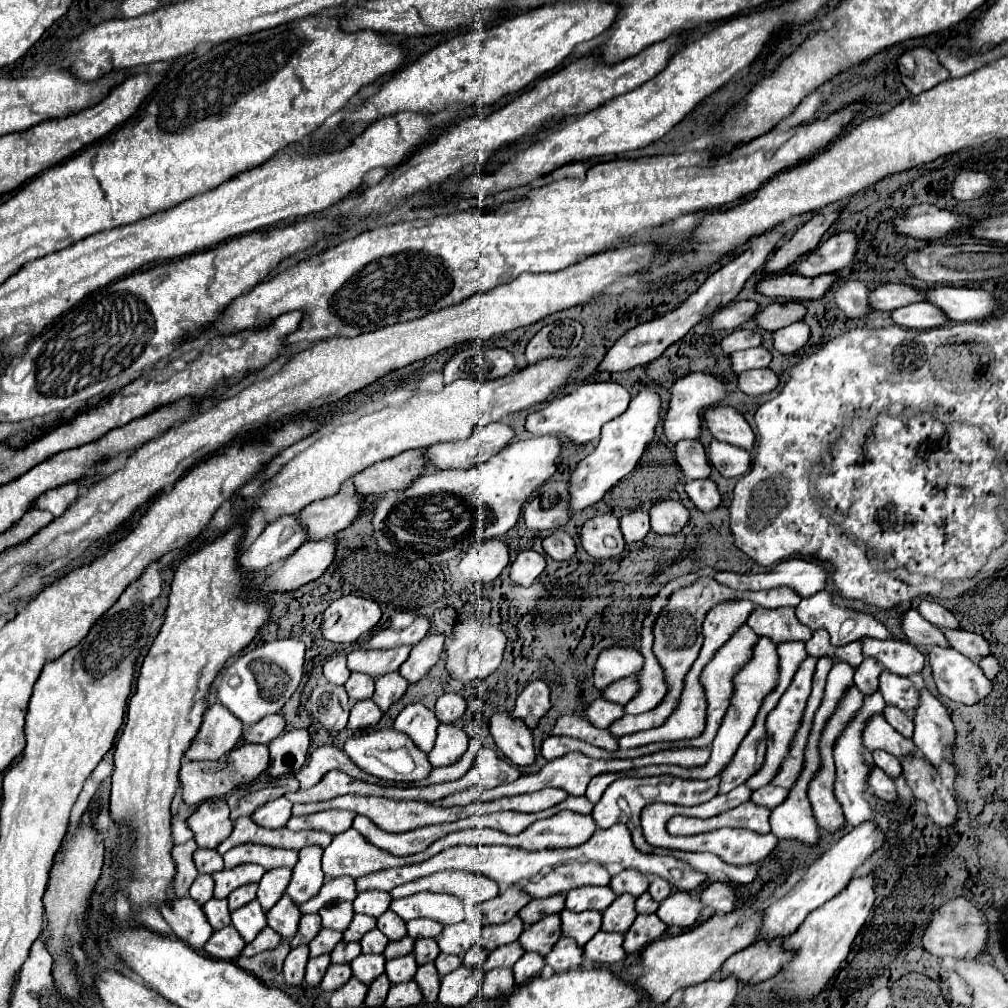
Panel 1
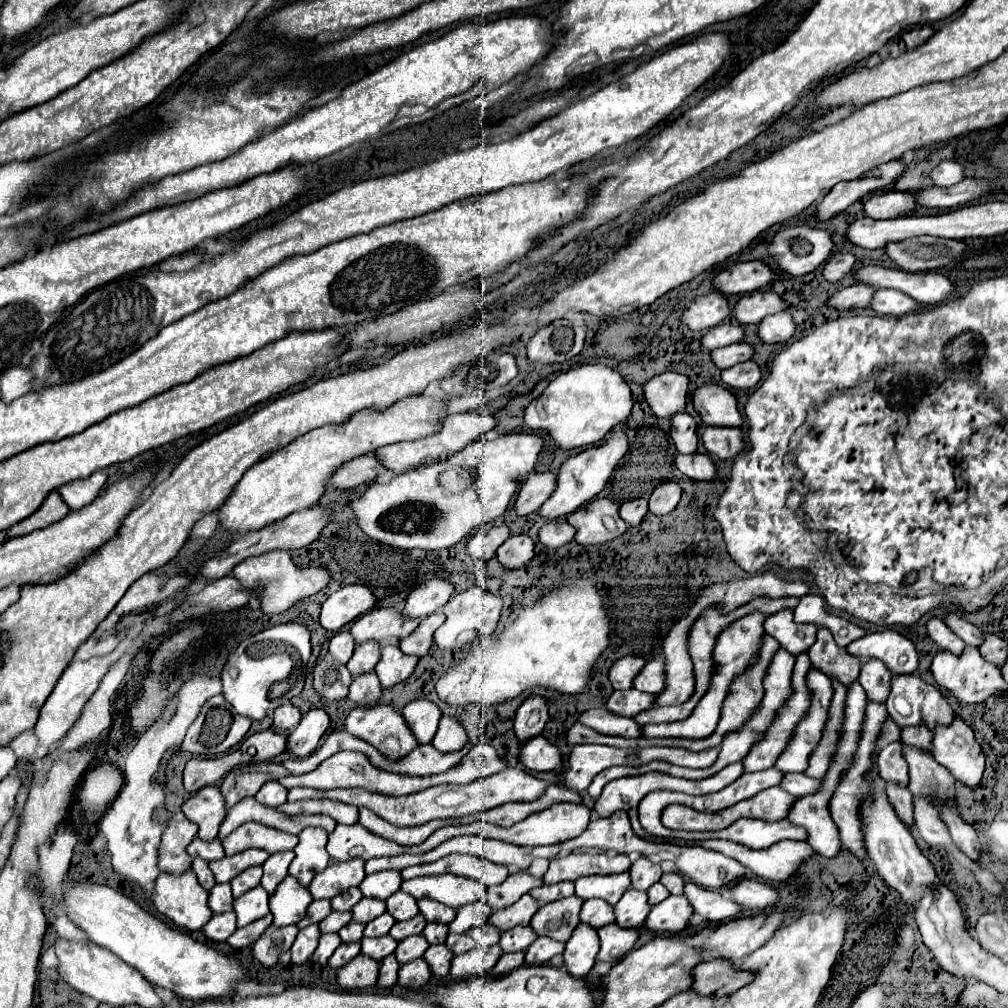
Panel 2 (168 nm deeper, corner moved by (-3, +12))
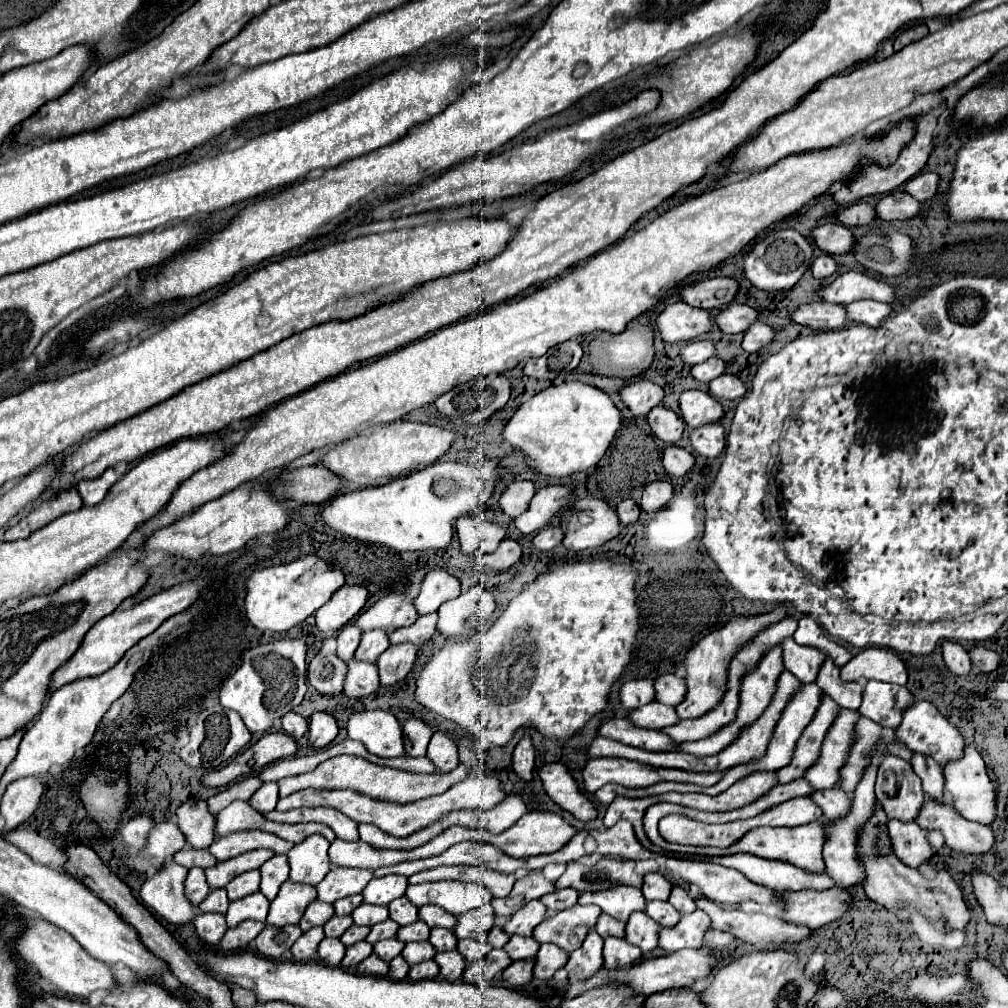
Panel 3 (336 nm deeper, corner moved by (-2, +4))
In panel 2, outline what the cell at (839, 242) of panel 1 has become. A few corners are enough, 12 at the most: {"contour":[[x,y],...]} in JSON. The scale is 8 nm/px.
{"contour":[[786,227],[768,255],[782,273],[808,275],[832,255],[828,231]]}

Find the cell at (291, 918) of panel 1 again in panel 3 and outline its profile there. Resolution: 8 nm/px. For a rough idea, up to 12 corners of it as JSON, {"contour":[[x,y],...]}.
{"contour":[[285,881],[267,923],[297,925],[317,891]]}

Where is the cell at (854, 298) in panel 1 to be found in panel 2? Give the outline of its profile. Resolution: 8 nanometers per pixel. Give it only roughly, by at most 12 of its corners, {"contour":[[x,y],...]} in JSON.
{"contour":[[834,253],[822,269],[830,283],[840,283],[854,269],[852,253]]}

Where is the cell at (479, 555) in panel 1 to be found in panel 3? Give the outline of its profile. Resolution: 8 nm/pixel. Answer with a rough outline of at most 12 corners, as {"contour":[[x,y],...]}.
{"contour":[[483,513],[461,517],[461,551],[493,553],[505,529]]}

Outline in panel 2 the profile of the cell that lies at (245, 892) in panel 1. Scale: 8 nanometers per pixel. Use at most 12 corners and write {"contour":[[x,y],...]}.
{"contour":[[260,865],[244,869],[230,881],[234,897],[260,885]]}

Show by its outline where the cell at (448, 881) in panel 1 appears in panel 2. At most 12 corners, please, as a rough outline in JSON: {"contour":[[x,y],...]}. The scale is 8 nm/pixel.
{"contour":[[446,855],[428,865],[406,867],[402,879],[454,873],[500,885],[508,867],[484,857]]}

